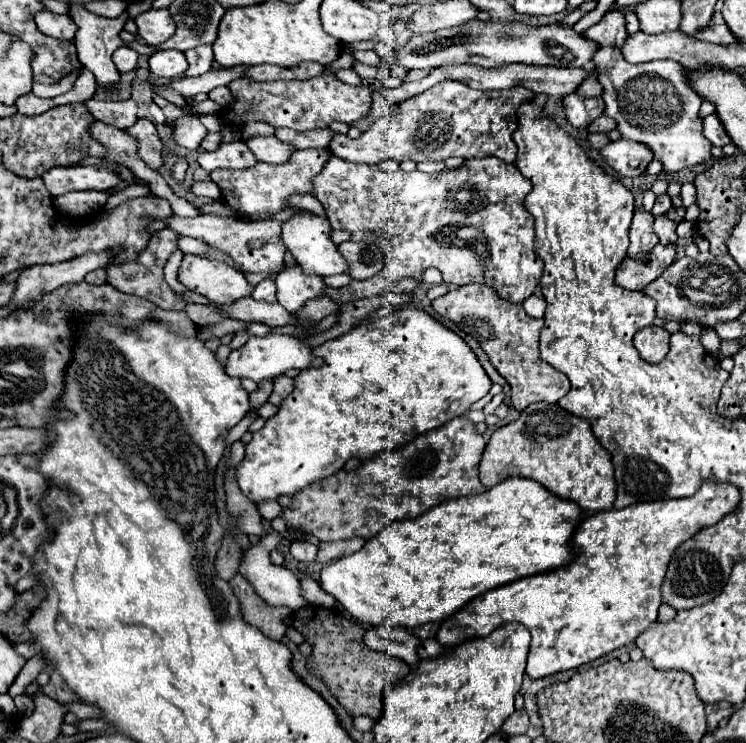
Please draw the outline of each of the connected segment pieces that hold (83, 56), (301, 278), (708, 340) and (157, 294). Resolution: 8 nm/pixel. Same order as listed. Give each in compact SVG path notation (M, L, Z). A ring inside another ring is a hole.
M69 4L69 8L71 8L71 16L73 16L75 24L79 26L77 36L75 36L75 40L73 40L75 46L77 46L79 62L81 62L87 70L91 70L91 72L95 74L95 78L97 78L97 86L107 88L107 90L115 88L115 84L119 82L121 76L119 76L119 72L117 72L117 68L115 68L113 60L111 60L111 54L113 54L119 46L123 46L123 40L119 38L119 32L123 30L125 20L129 19L127 10L124 11L119 18L109 20L109 18L101 18L101 16L95 16L95 14L87 12L87 10L83 8L83 4L79 4L79 6Z
M297 262L289 268L283 268L275 276L277 284L277 302L295 314L307 300L321 296L325 284L321 276L305 276L301 268L297 268Z
M703 328L701 334L699 334L699 338L701 338L701 346L703 346L707 352L717 354L719 344L721 344L721 338L717 336L715 330L711 330L711 328Z
M163 228L163 230L155 232L153 240L149 240L149 248L145 248L145 252L141 252L141 256L137 256L137 260L117 264L117 266L111 264L107 268L107 282L111 286L115 286L117 290L125 292L125 294L145 298L145 300L157 304L163 310L183 310L185 302L179 300L171 288L167 288L167 282L163 278L163 266L165 266L169 254L177 248L177 238L179 238L179 234L169 230L169 228Z

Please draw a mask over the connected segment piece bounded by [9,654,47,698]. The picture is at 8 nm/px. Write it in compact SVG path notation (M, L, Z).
M35 654L31 660L27 660L27 664L23 666L23 670L21 670L19 676L15 678L15 684L9 688L9 694L11 694L13 698L15 698L17 694L23 694L25 688L27 688L27 684L33 682L33 680L37 678L37 674L39 674L41 670L45 670L45 666L47 666L47 662L45 662L45 658L43 658L41 654Z

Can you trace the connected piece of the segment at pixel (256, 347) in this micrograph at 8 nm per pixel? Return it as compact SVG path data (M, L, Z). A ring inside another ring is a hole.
M267 334L261 338L249 338L245 342L245 346L241 346L239 350L231 350L231 354L225 362L225 372L235 378L251 378L251 380L259 382L265 378L277 378L289 368L303 370L303 368L319 366L319 364L321 364L321 360L317 360L317 356L313 356L313 350L307 344L303 344L301 340L297 340L293 336Z

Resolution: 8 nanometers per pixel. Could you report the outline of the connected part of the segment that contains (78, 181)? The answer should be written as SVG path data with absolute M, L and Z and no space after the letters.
M73 166L53 168L41 176L53 196L73 190L109 190L119 186L121 178L109 166Z

